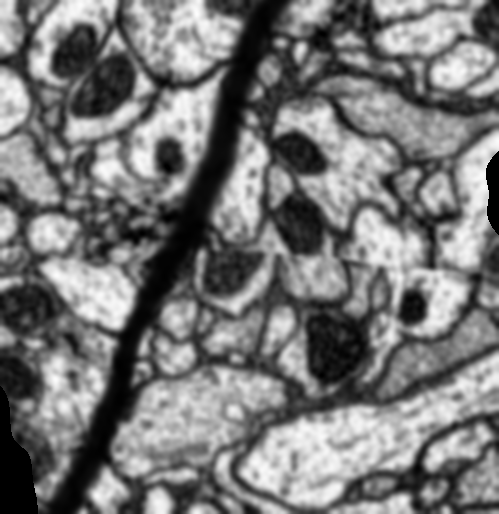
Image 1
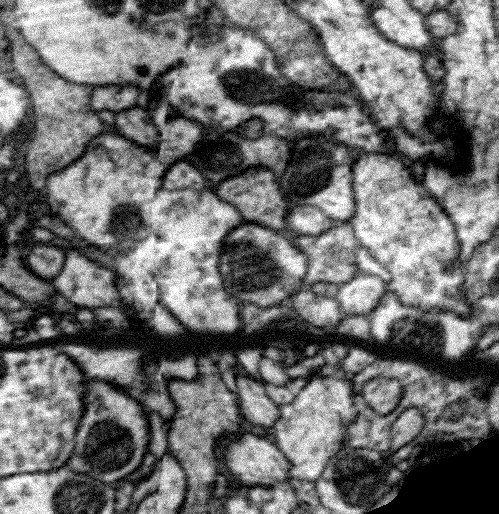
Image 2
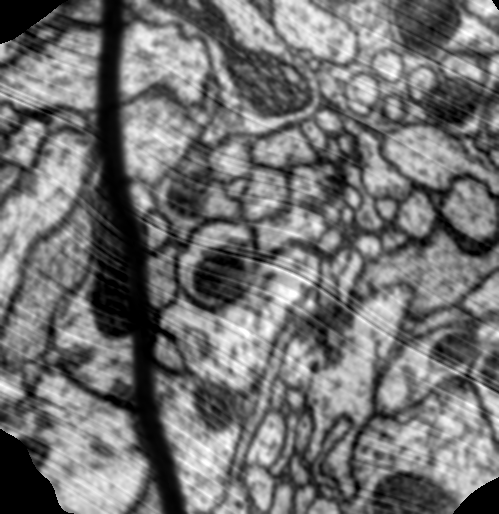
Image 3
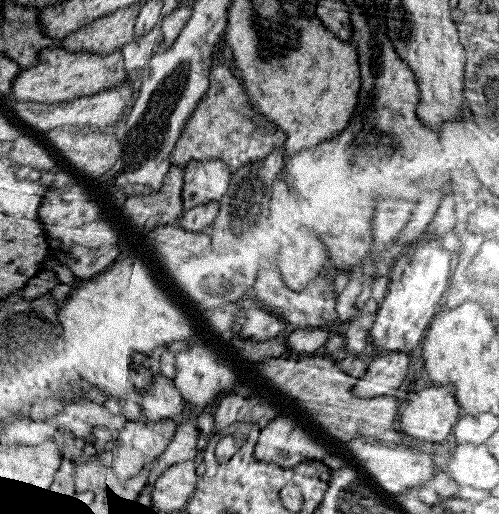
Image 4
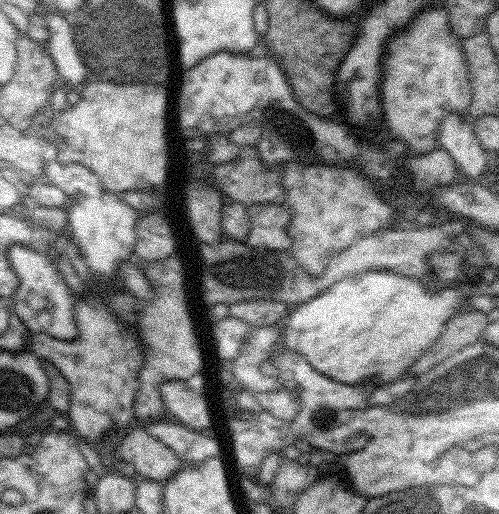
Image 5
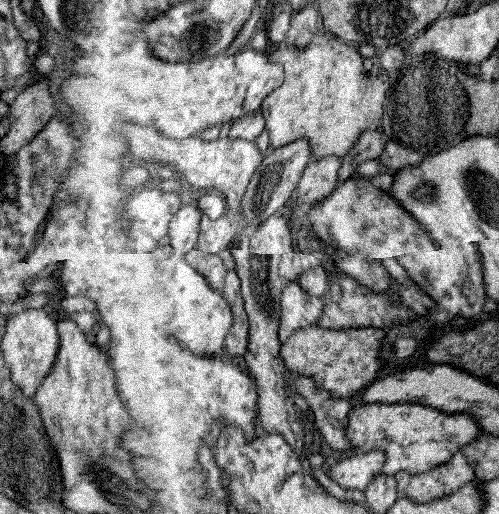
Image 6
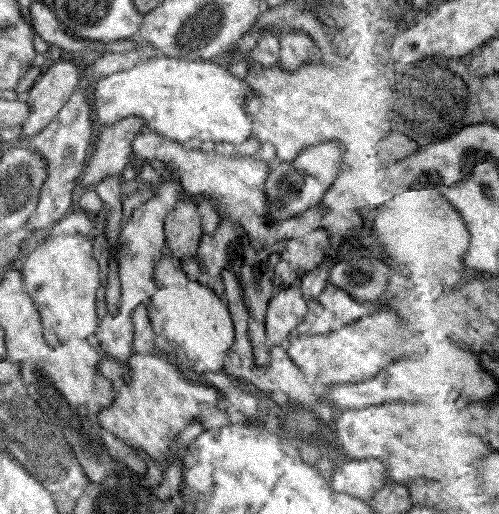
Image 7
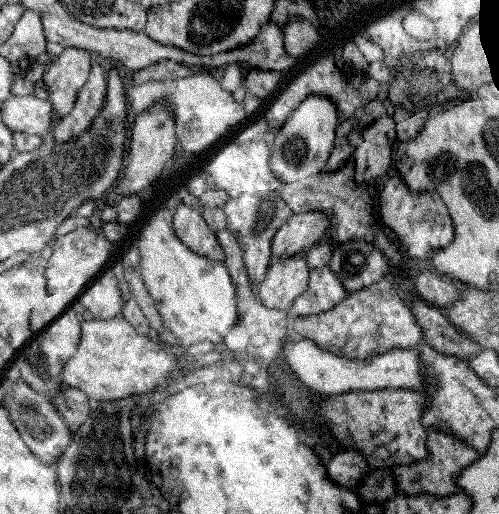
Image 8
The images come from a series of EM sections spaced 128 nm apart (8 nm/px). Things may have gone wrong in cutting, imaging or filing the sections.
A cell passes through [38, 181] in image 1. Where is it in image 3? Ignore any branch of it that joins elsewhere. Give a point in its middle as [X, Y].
[439, 273]

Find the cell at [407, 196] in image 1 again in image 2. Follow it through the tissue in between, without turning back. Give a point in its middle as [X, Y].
[136, 124]

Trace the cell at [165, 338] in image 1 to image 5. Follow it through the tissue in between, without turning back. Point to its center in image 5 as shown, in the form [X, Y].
[255, 312]

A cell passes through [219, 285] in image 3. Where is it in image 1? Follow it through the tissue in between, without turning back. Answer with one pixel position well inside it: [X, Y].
[237, 263]

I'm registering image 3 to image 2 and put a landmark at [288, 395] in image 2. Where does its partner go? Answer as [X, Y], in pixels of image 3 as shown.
[391, 172]

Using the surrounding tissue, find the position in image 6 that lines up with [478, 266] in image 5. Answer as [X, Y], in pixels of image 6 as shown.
[274, 499]

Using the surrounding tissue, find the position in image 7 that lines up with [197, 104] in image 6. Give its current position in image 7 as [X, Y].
[183, 111]

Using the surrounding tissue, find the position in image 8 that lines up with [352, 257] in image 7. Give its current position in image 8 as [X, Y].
[350, 239]

